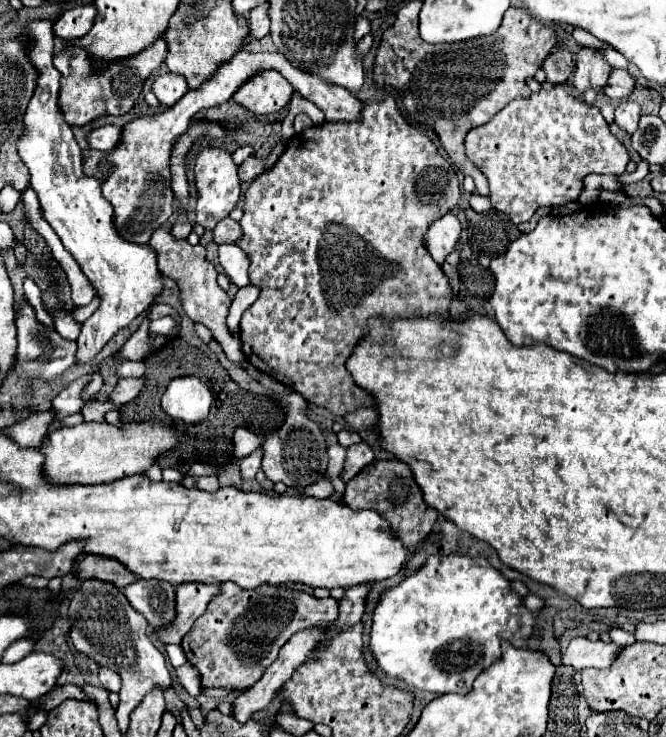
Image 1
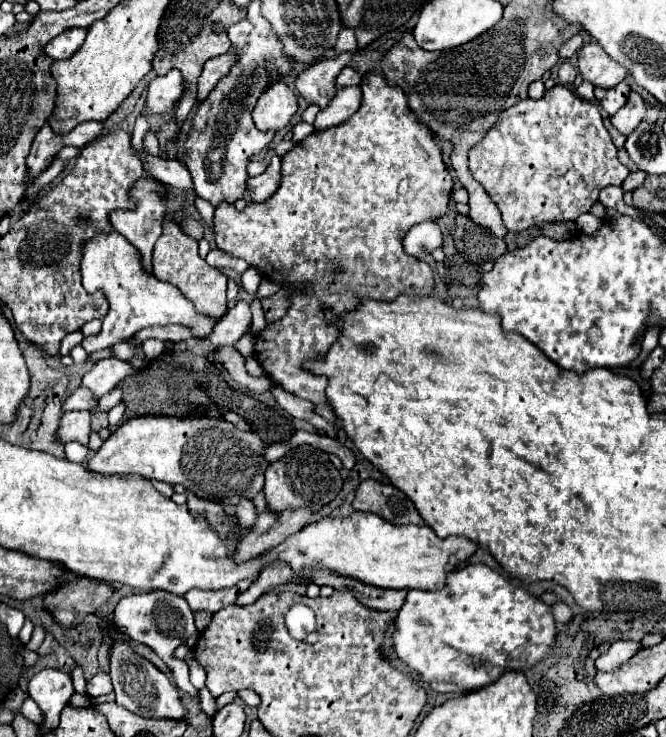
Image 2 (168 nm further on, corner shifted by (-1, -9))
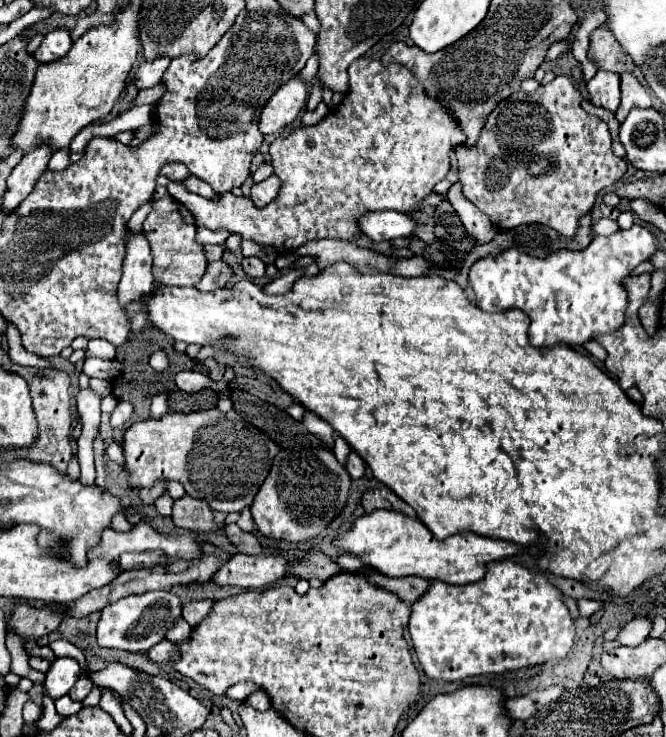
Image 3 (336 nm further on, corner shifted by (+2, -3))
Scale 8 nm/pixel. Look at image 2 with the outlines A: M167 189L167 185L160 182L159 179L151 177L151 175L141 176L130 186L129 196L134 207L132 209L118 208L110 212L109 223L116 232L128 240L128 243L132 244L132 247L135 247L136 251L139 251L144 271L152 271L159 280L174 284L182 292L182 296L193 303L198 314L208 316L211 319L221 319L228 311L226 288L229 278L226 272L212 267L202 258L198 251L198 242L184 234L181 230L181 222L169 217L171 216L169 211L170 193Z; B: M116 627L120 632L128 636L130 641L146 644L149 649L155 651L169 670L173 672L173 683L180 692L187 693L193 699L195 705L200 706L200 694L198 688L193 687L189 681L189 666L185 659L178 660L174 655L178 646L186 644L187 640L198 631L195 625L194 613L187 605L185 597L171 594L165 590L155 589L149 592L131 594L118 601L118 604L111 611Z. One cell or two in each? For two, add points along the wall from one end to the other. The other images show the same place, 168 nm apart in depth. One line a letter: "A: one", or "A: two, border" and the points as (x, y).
A: two, border (169, 217), (162, 223), (162, 230), (154, 243), (151, 258), (152, 270)
B: one

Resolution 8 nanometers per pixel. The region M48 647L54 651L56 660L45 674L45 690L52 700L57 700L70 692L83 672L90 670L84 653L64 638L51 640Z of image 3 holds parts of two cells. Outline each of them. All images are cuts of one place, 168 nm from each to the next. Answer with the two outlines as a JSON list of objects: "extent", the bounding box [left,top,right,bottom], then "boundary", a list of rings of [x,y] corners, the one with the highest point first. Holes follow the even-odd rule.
[{"extent":[48,638,90,673],"boundary":[[[64,638],[53,639],[48,647],[54,651],[57,658],[74,658],[77,660],[78,664],[80,664],[83,672],[87,673],[90,671],[86,656],[84,656],[84,653],[71,642],[64,640]]]},{"extent":[45,657,82,700],"boundary":[[[56,657],[45,674],[45,690],[52,700],[57,700],[70,692],[82,673],[80,664],[74,658]]]}]

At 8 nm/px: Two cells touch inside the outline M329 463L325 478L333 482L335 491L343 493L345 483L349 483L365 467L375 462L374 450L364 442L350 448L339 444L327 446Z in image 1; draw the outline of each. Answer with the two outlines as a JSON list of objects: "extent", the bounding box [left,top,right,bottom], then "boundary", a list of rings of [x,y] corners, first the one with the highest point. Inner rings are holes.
[{"extent":[340,442,375,483],"boundary":[[[364,442],[347,448],[347,455],[344,460],[340,481],[349,483],[355,475],[358,475],[365,467],[375,462],[374,450]]]},{"extent":[325,444,347,493],"boundary":[[[339,444],[327,446],[327,455],[329,463],[327,465],[325,478],[333,482],[335,491],[343,493],[345,484],[340,481],[340,472],[342,472],[343,469],[347,448],[342,447]]]}]

